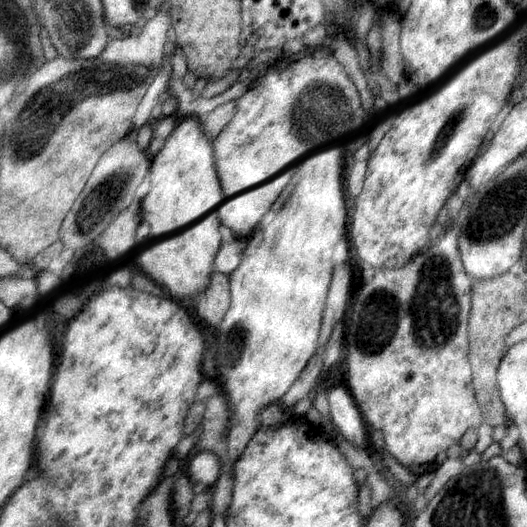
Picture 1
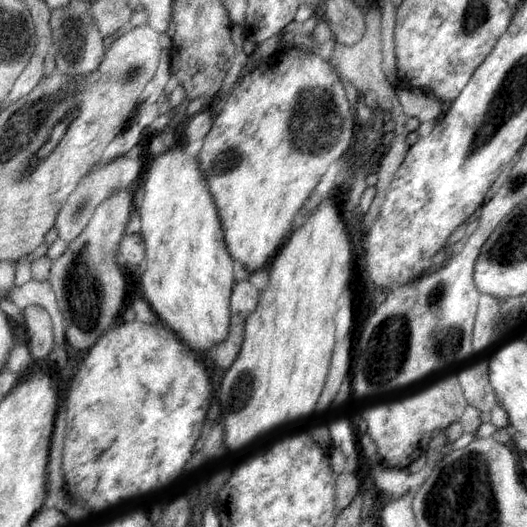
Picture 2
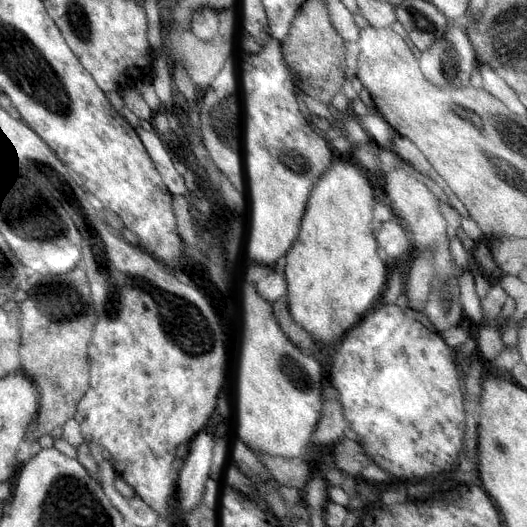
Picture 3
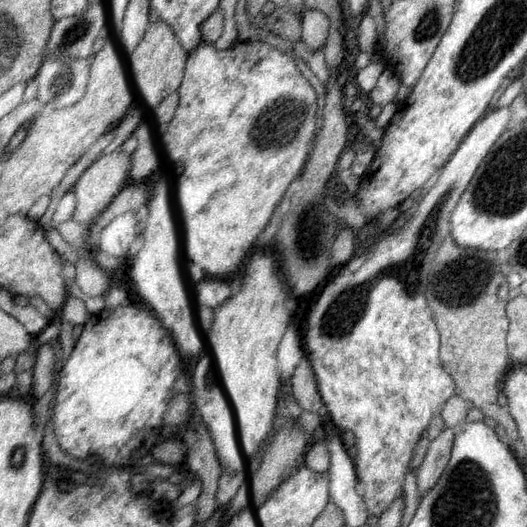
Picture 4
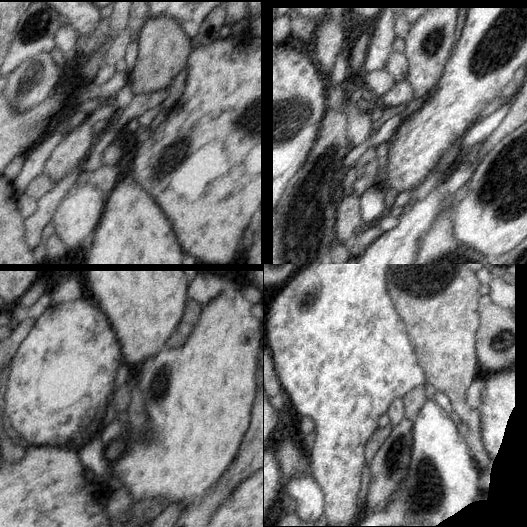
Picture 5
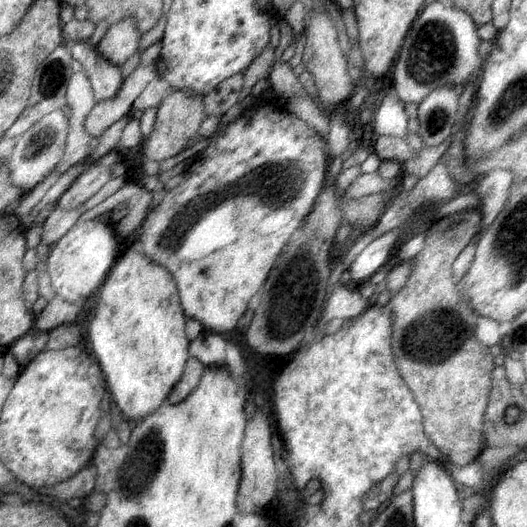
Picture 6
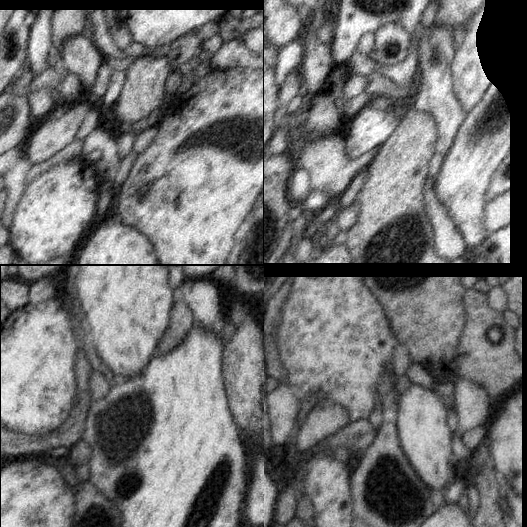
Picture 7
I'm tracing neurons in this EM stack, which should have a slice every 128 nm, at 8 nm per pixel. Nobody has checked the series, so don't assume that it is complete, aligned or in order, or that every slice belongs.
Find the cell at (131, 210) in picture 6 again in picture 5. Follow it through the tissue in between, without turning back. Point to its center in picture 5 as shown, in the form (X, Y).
(44, 207)

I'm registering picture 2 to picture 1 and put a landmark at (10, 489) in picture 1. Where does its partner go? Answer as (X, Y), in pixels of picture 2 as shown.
(27, 520)

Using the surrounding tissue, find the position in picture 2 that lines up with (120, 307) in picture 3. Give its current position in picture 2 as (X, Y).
(438, 326)

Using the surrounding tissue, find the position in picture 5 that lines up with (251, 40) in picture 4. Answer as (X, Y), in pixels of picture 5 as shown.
(255, 24)

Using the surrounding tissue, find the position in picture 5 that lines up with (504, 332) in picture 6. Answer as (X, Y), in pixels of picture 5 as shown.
(508, 262)

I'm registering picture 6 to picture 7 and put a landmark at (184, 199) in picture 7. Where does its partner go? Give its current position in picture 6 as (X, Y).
(205, 252)

